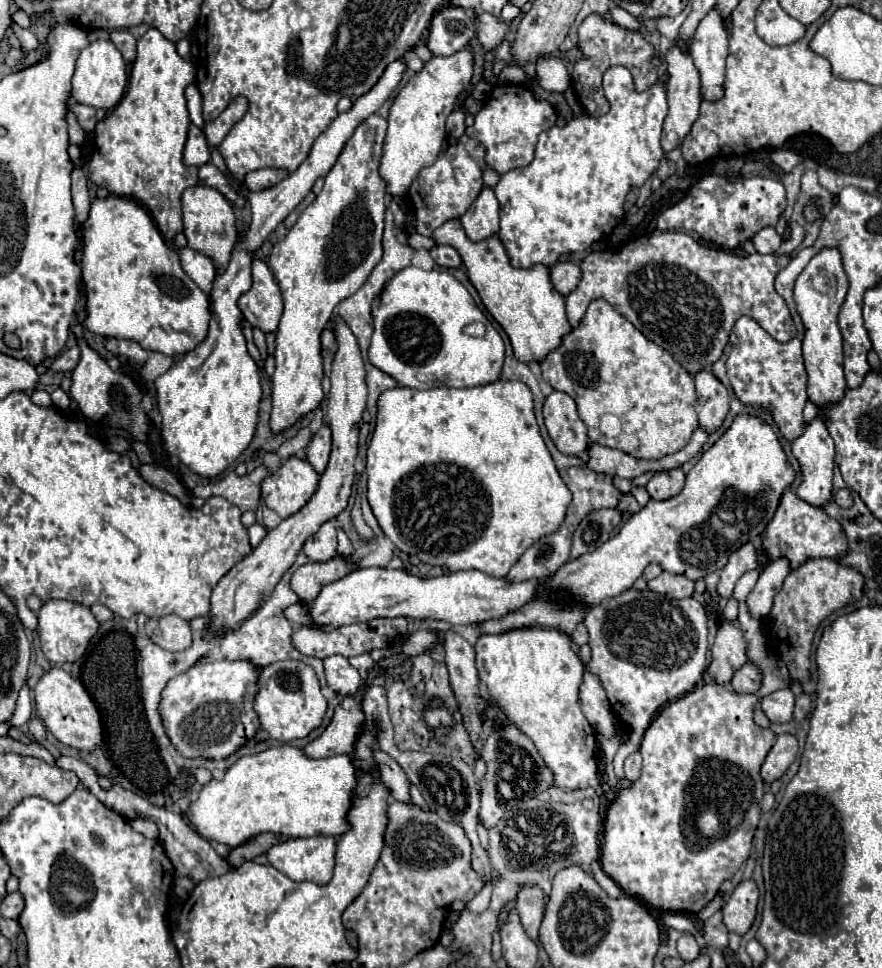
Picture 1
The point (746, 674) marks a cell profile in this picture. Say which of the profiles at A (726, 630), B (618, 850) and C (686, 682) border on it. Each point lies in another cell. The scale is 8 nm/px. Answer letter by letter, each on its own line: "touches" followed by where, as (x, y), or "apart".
A: touches (737, 670)
B: touches (761, 682)
C: apart

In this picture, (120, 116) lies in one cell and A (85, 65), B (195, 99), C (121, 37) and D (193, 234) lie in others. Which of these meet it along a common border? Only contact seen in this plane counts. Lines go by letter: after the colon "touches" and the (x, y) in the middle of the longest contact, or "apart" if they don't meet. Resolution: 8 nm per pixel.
A: touches (125, 90)
B: touches (186, 102)
C: touches (136, 53)
D: touches (181, 204)

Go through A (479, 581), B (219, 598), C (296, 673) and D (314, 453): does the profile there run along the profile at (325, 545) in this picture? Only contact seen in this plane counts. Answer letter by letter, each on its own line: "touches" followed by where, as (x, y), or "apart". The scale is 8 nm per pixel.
A: apart
B: touches (316, 531)
C: apart
D: apart

